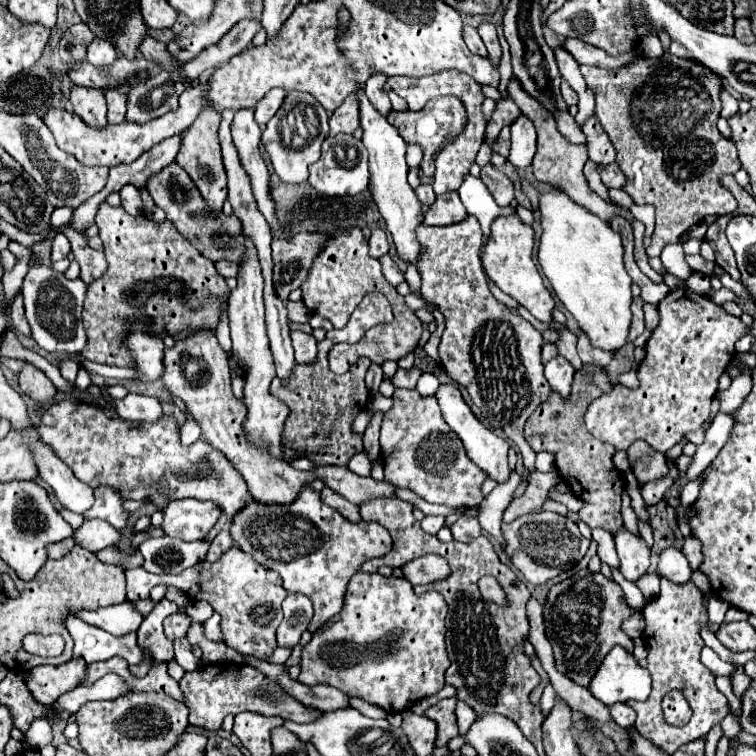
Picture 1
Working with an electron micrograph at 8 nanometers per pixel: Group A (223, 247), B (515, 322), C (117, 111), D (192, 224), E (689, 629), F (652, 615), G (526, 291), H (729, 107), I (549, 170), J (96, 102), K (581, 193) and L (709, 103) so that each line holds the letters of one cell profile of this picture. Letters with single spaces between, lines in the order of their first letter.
A D
B
C
E F
G
H
I K
J
L

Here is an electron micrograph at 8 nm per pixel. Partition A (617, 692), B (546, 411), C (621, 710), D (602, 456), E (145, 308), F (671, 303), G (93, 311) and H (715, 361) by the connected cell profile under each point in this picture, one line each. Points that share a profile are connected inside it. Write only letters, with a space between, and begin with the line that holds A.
A
B D
C
E G
F H

